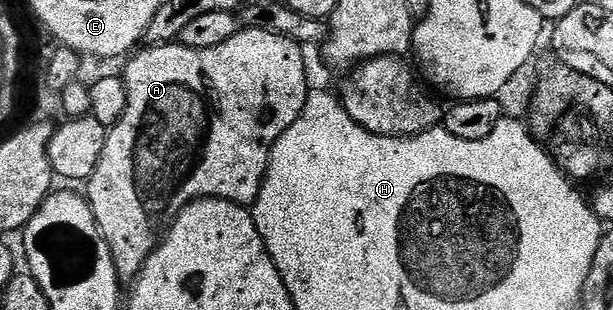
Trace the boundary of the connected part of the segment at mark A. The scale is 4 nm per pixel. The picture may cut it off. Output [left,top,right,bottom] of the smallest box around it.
[87,27,311,281]

